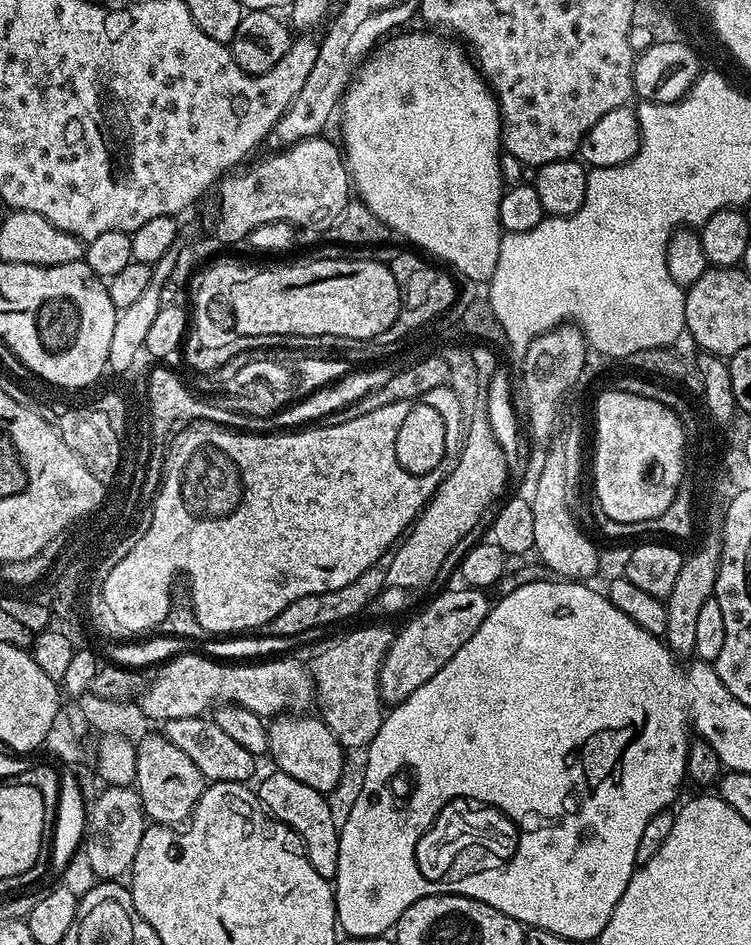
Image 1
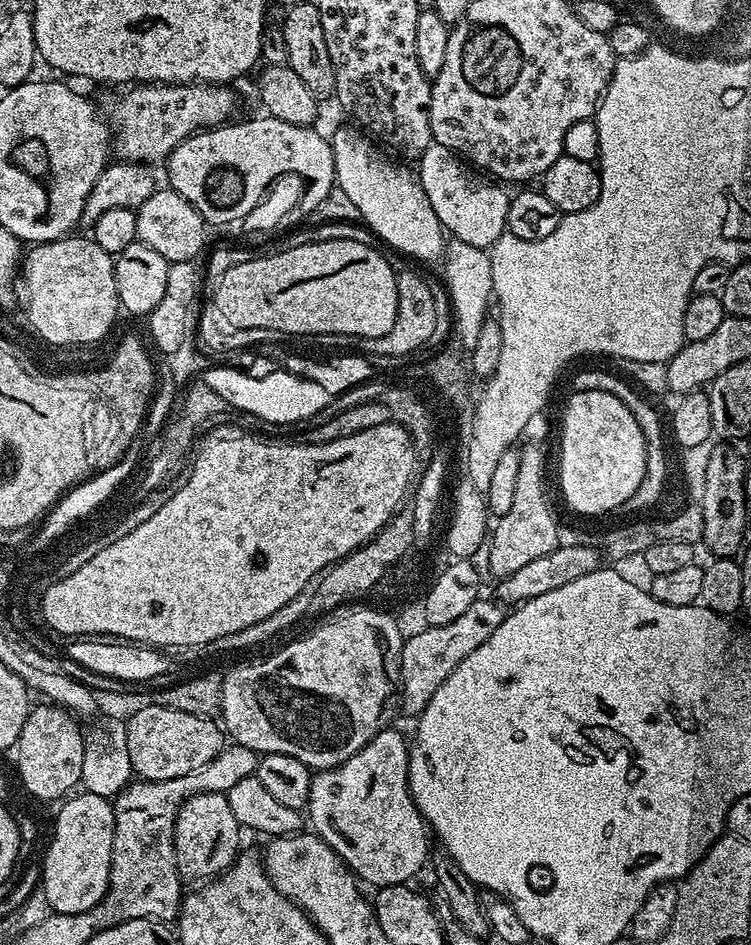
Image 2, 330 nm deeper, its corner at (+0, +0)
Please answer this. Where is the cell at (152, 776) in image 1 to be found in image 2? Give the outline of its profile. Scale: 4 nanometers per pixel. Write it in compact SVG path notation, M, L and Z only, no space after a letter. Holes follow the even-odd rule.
M198 791L188 797L176 811L172 847L176 850L176 869L181 877L212 878L225 872L241 851L239 827L233 826L228 797L222 792ZM228 827L232 828L228 828Z

